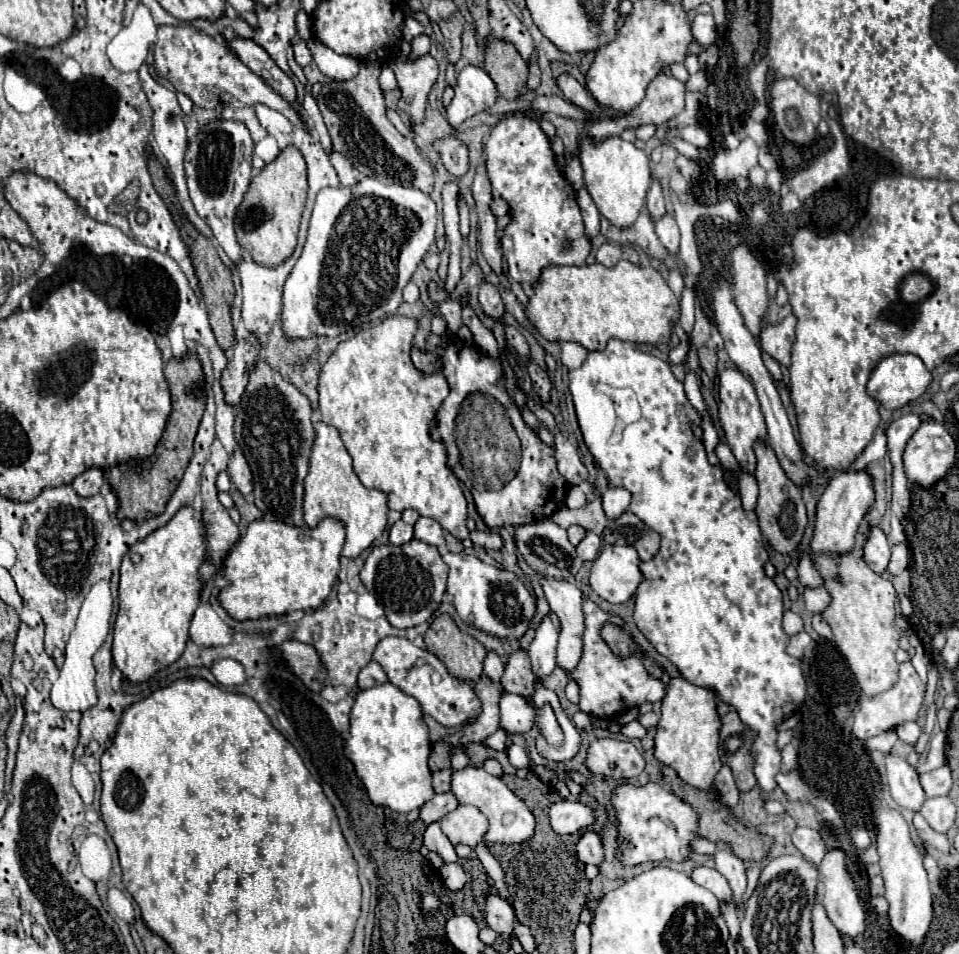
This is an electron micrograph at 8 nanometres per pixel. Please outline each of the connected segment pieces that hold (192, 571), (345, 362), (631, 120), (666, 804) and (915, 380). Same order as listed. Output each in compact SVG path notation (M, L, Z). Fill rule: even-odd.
M185 504L177 514L161 528L135 542L123 558L121 582L119 582L119 612L113 628L113 664L131 682L145 682L161 668L175 662L189 640L189 624L199 606L205 580L199 578L199 568L205 564L207 556L207 530L201 518L195 516L191 504Z
M389 316L389 318L385 318L381 324L377 324L377 326L373 326L373 328L367 328L367 330L359 332L355 338L349 338L349 340L345 340L345 342L341 342L341 344L337 346L337 350L327 358L327 362L323 364L323 368L321 368L321 372L319 372L319 400L321 400L319 412L321 412L321 420L323 420L325 424L331 424L331 426L335 426L335 428L339 430L341 440L345 442L345 448L347 448L347 452L349 452L351 458L353 458L355 474L359 476L359 480L361 480L363 486L367 486L367 488L373 486L373 488L381 490L381 492L387 496L387 506L389 506L391 510L403 512L405 508L413 508L413 510L417 510L421 516L435 518L435 520L443 526L443 530L447 530L447 532L453 534L455 538L465 540L465 538L469 536L469 530L467 530L467 524L465 524L465 522L467 522L467 500L465 500L465 496L463 496L463 490L461 490L461 486L459 486L457 476L455 476L455 474L449 470L449 466L447 466L447 448L445 448L443 440L433 440L433 438L431 438L431 430L433 430L433 424L435 424L435 414L437 414L437 410L441 408L443 400L447 398L449 386L447 386L447 380L443 378L443 374L439 374L439 372L435 372L435 374L423 374L423 372L419 372L419 370L413 366L409 354L411 354L411 346L413 346L413 336L415 336L417 324L419 324L417 318Z
M659 74L651 86L643 102L631 110L631 114L619 114L615 120L593 122L587 128L587 136L593 140L603 140L615 134L621 134L625 128L635 128L639 124L663 124L669 118L677 116L685 108L685 84L669 74Z
M621 780L611 792L611 806L615 808L615 822L621 842L619 860L625 866L639 866L643 862L685 862L693 850L693 840L699 838L699 814L697 810L675 796L669 788L655 782L645 786L633 784L631 780Z
M893 354L875 366L867 382L867 392L885 408L897 410L911 400L921 398L931 380L933 376L919 356Z

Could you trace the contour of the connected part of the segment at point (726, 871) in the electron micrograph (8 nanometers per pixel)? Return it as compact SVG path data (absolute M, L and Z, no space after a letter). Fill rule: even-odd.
M723 844L715 852L715 868L729 880L729 886L733 890L733 904L737 904L747 886L747 864L737 858L727 844Z

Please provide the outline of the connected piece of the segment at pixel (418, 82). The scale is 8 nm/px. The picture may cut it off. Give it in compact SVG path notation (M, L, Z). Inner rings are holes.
M431 54L419 56L411 62L395 58L389 62L389 68L395 72L399 90L403 94L399 108L411 116L413 124L421 122L425 116L427 94L439 74L439 66L437 66L435 58Z

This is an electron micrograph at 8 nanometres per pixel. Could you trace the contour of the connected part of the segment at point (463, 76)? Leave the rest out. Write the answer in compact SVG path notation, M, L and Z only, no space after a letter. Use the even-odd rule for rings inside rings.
M465 66L457 74L455 96L447 106L445 118L451 128L457 128L469 116L489 110L499 98L489 74L477 66Z

